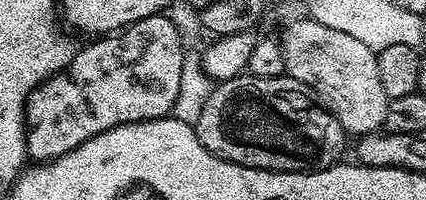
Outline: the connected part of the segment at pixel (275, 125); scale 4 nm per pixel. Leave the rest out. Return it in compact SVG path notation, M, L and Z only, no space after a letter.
M243 72L236 78L217 83L211 89L204 112L200 112L200 120L193 123L193 128L200 144L226 162L261 170L327 170L341 159L338 157L346 146L348 135L335 114L317 101L314 103L306 99L314 97L314 90L295 78L257 78L254 74Z

